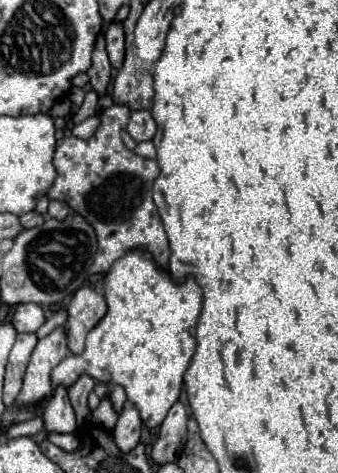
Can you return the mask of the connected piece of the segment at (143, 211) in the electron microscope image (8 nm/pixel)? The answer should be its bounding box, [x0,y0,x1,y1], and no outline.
[47,105,169,273]

